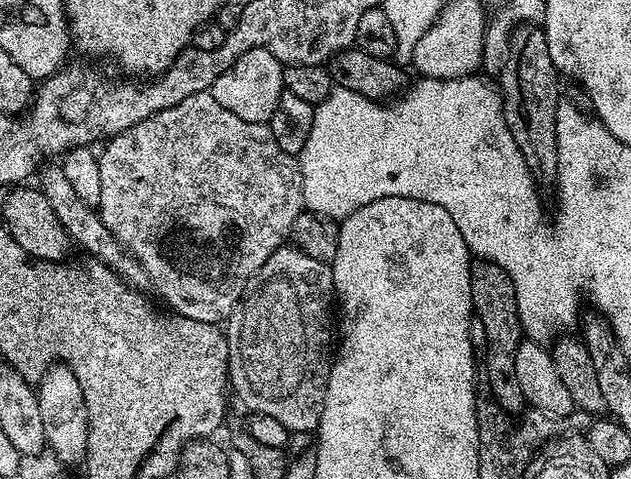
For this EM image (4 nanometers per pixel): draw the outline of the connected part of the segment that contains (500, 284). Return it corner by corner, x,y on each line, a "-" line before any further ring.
476,260
470,267
470,296
473,315
482,320
482,328
486,332
486,344
482,347
482,378
488,381
487,393
507,414
519,415
526,403
522,388
518,388
518,376
514,376
514,356
522,341
514,284
498,264

